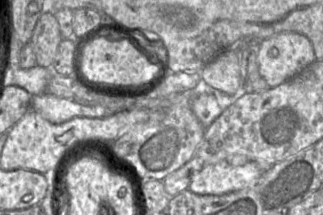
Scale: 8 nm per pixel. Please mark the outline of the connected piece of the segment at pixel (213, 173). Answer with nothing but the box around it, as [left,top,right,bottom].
[188,160,262,195]

